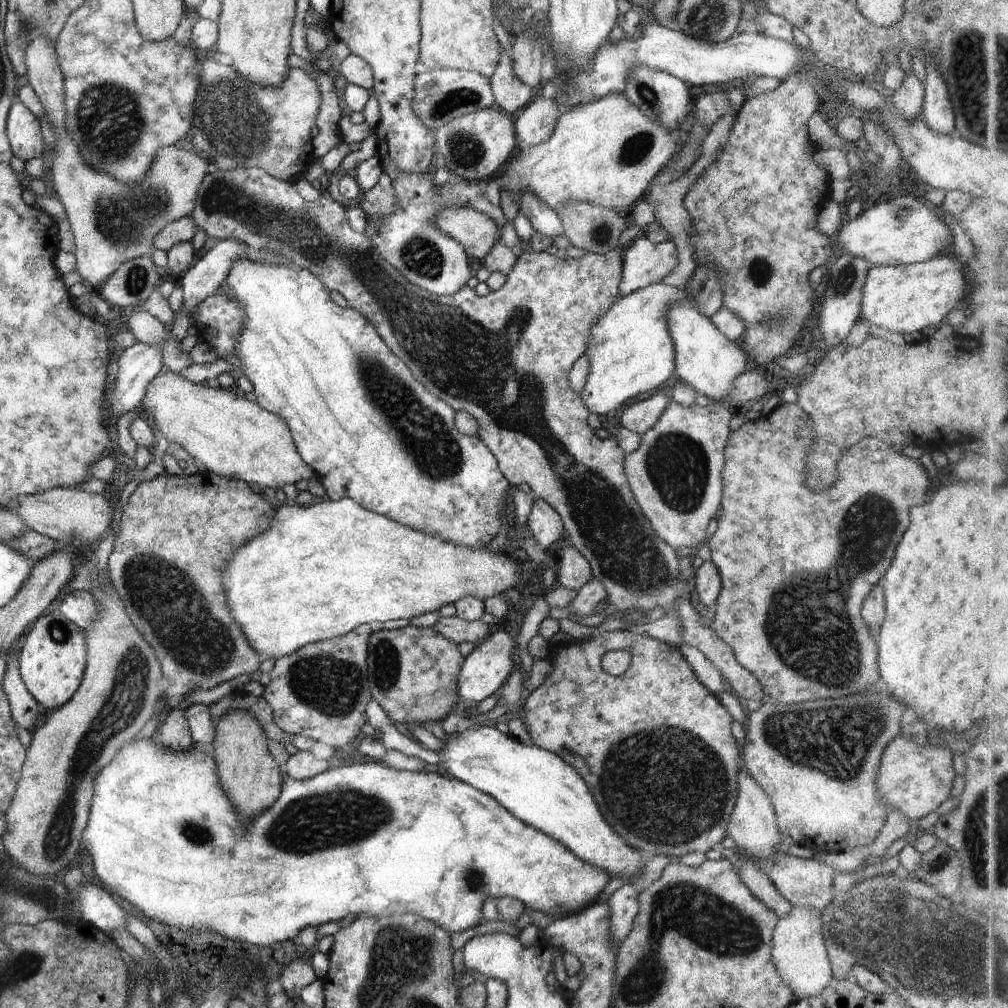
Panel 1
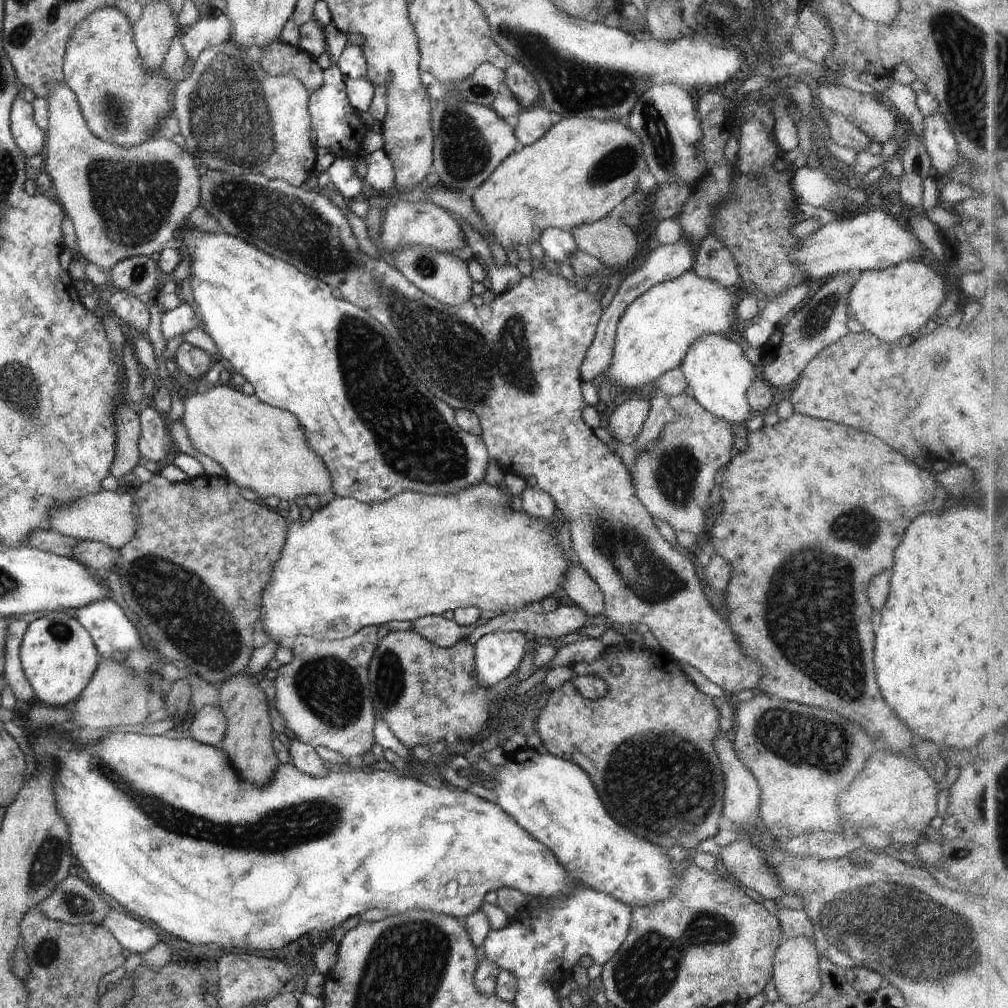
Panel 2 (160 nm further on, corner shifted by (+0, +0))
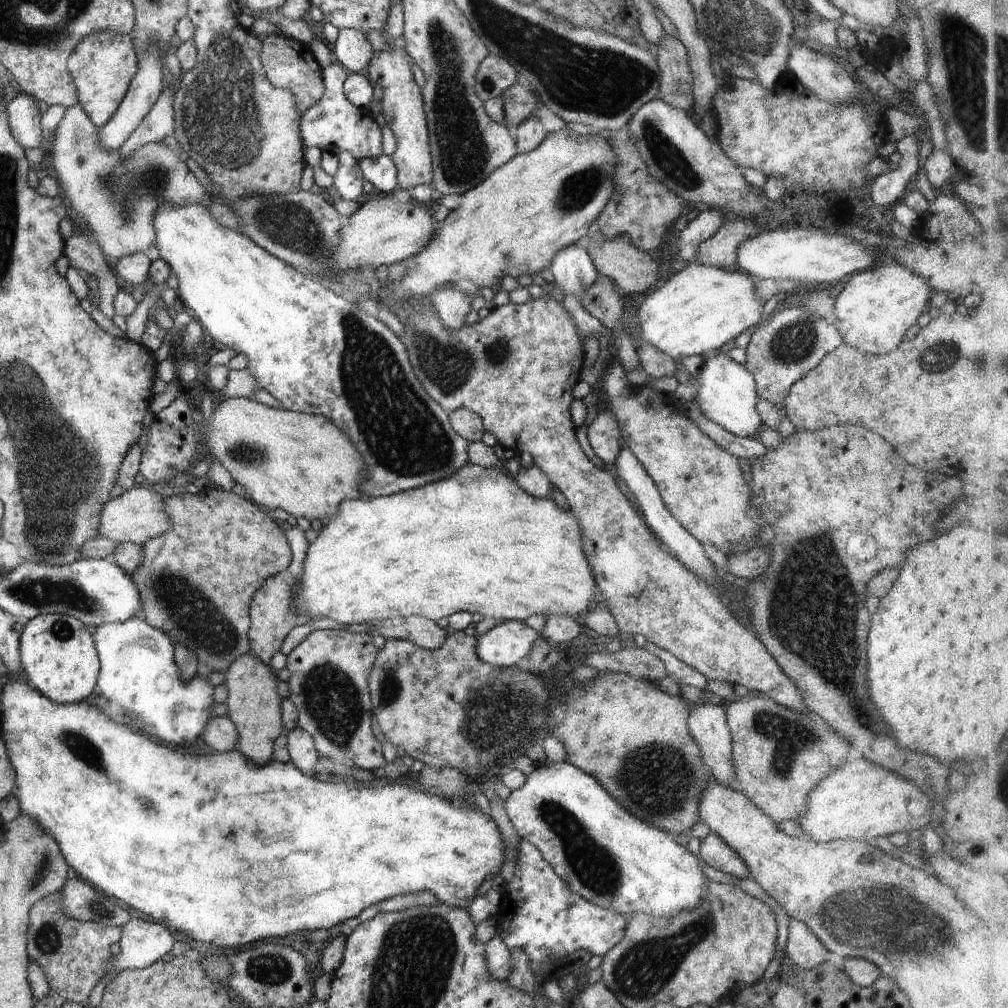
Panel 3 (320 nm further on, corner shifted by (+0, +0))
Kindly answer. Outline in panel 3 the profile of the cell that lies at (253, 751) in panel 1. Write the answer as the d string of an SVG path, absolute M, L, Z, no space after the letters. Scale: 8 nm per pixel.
M252 652L235 658L225 672L227 716L232 719L239 734L236 750L260 766L272 762L275 740L282 735L281 696L276 691L278 681L274 670Z

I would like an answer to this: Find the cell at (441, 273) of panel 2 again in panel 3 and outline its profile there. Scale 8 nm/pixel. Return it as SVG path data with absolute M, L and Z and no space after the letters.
M443 285L431 296L444 328L451 331L457 331L465 325L471 300L472 297L468 297L454 285Z

